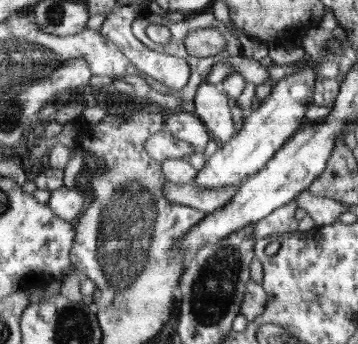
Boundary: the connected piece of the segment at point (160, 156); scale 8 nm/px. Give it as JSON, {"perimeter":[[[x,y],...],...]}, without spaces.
{"perimeter":[[[166,128],[155,133],[145,142],[148,155],[158,161],[166,159],[180,159],[196,153],[195,147],[170,133]]]}

